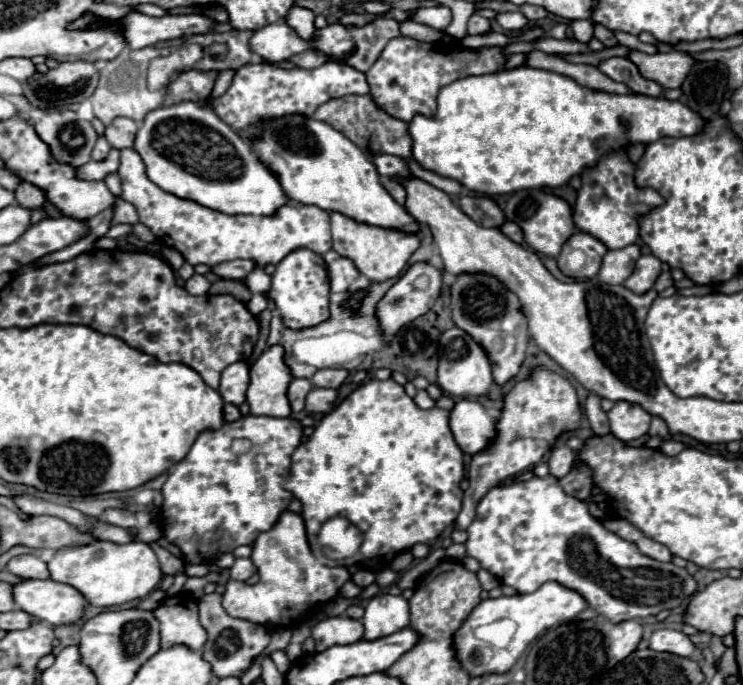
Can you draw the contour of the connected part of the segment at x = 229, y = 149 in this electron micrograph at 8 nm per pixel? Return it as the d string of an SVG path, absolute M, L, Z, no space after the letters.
M208 99L158 107L144 117L134 151L146 165L146 175L160 189L180 199L196 201L228 215L272 215L288 203L278 179L252 153L250 143L218 119Z

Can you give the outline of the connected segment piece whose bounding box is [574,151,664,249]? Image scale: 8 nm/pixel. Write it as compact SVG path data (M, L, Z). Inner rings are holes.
M624 151L610 153L600 159L596 167L584 169L582 189L578 191L574 207L574 223L580 231L596 237L608 249L622 249L638 239L636 217L662 203L664 199L654 189L640 189L634 185L634 165L628 161Z

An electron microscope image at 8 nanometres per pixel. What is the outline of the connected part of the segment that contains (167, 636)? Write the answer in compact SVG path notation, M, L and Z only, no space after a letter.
M180 595L180 601L164 601L154 609L160 621L162 649L186 645L192 651L200 651L206 643L206 631L200 625L198 605L195 599Z

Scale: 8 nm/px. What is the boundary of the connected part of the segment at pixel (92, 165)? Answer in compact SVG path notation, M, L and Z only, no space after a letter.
M112 149L104 161L90 161L90 163L86 163L86 165L82 165L76 171L76 175L78 175L78 179L98 181L98 179L104 179L108 173L116 171L118 169L118 161L120 161L120 151Z

